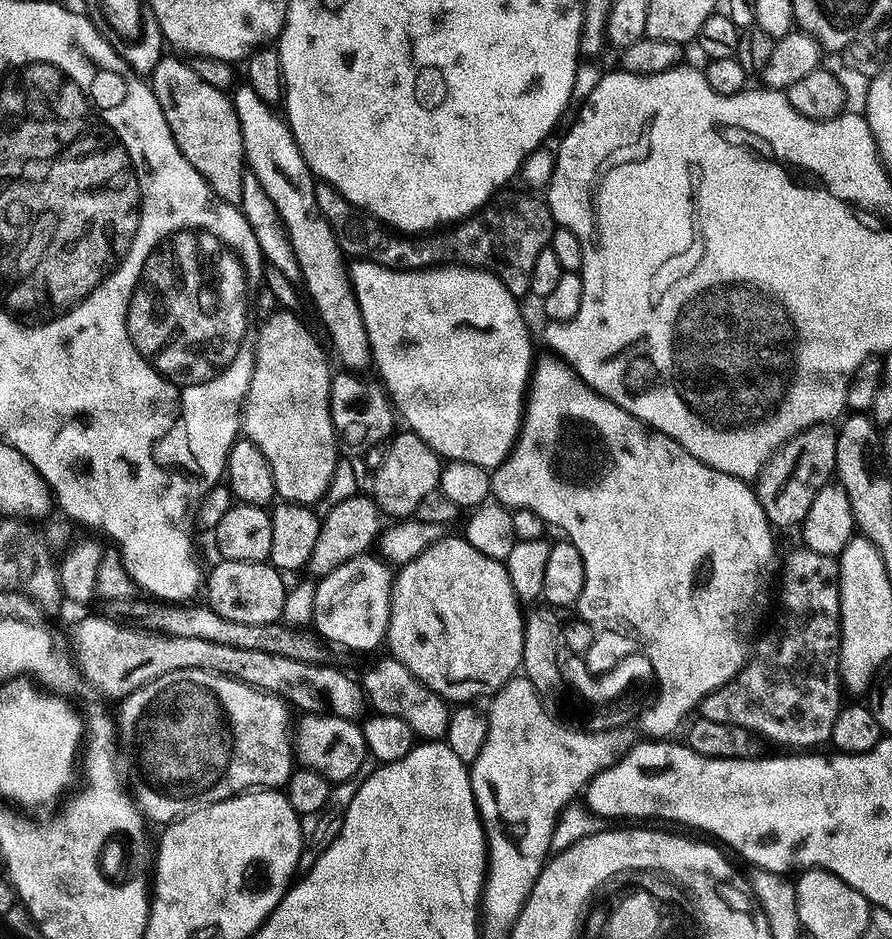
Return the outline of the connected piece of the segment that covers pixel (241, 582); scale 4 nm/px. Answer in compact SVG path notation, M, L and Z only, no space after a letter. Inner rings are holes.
M217 559L217 564L206 572L207 607L213 608L230 622L266 625L277 623L284 615L287 585L280 570L267 561L234 562Z

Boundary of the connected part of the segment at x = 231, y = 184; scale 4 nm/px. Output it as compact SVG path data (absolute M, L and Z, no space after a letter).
M168 55L158 62L158 66L154 66L150 87L154 98L158 98L158 106L162 106L166 126L170 126L170 134L174 134L174 142L178 150L182 150L186 162L202 174L210 190L214 190L222 202L238 206L242 202L242 182L246 170L242 130L229 93L223 88L210 86L210 82L202 82L202 78L194 74L191 63L184 61L183 64Z

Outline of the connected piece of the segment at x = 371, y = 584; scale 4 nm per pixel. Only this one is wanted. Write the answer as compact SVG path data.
M372 555L355 556L316 584L312 626L328 641L350 650L372 650L387 637L394 574L387 561Z

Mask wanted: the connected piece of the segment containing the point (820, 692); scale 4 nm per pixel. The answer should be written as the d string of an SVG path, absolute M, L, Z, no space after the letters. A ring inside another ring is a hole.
M797 546L792 553L784 560L784 573L779 573L778 588L780 584L780 604L784 609L780 612L780 629L772 632L769 636L761 635L755 641L754 651L750 659L745 664L743 670L728 684L723 684L718 690L714 690L702 703L698 709L699 715L710 722L722 722L733 728L743 728L745 732L753 737L765 736L772 744L785 744L788 750L816 750L819 744L827 745L832 738L834 730L834 718L840 712L842 699L842 681L840 679L840 566L833 557L826 554L818 554L814 550L803 546Z

